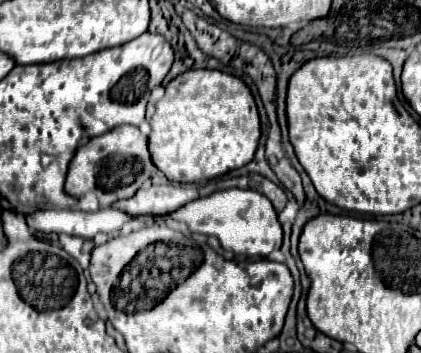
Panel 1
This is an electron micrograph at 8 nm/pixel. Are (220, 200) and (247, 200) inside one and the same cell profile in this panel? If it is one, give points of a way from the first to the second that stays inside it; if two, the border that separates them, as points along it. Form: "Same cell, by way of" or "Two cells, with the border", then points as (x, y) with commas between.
Same cell, by way of (233, 203)

